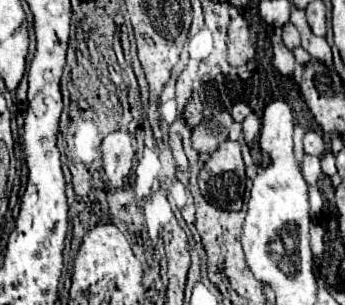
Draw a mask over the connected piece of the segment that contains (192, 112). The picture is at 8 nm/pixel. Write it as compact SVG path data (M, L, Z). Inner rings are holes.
M193 92L193 96L189 98L189 102L187 102L185 110L183 110L183 118L185 118L187 126L191 126L191 128L197 126L205 118L205 106L203 106L197 92Z

